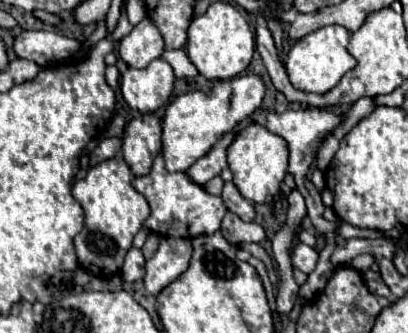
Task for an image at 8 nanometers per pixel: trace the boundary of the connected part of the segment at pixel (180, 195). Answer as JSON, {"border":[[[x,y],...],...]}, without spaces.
{"border":[[[161,154],[155,158],[153,168],[147,176],[133,178],[133,188],[141,192],[151,206],[151,216],[143,222],[143,226],[151,232],[157,232],[159,236],[195,238],[203,232],[211,234],[219,230],[221,220],[225,216],[225,204],[219,196],[213,196],[203,186],[195,184],[189,174],[169,174],[165,170]]]}

